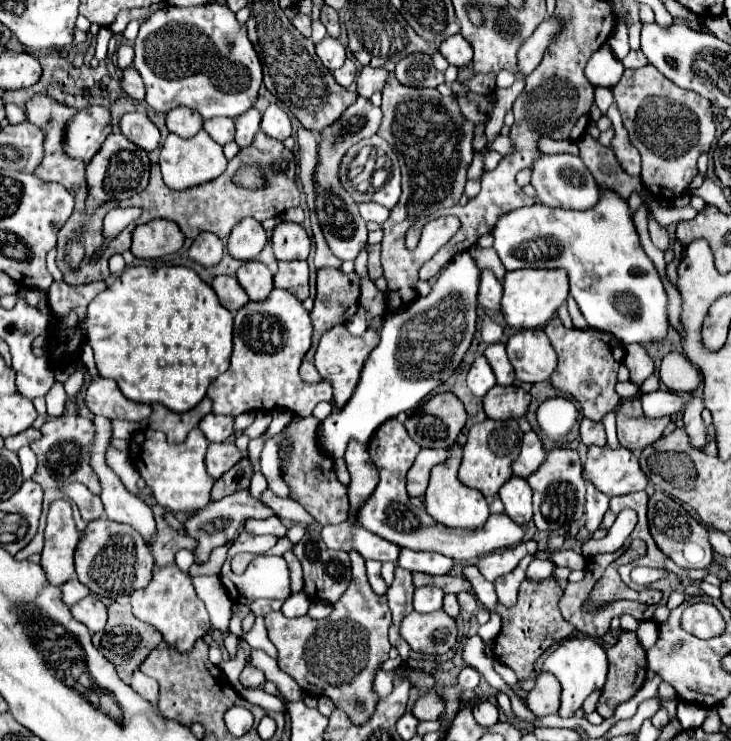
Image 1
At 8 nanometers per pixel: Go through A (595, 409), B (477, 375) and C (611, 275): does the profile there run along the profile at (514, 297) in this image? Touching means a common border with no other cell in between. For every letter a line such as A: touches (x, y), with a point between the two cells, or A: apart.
A: touches (548, 320)
B: apart
C: touches (547, 268)

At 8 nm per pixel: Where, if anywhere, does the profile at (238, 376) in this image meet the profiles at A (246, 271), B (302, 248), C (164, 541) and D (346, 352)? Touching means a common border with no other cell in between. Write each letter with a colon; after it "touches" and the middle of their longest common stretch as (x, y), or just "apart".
A: touches (264, 298)
B: apart
C: apart
D: touches (331, 386)

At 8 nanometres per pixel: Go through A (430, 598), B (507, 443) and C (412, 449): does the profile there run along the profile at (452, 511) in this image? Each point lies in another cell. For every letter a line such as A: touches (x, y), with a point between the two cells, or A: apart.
A: apart
B: touches (464, 484)
C: touches (453, 528)

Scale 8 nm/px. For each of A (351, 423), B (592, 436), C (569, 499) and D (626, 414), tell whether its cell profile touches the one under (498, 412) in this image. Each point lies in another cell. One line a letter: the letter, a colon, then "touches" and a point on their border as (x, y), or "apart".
A: apart
B: apart
C: apart
D: apart

